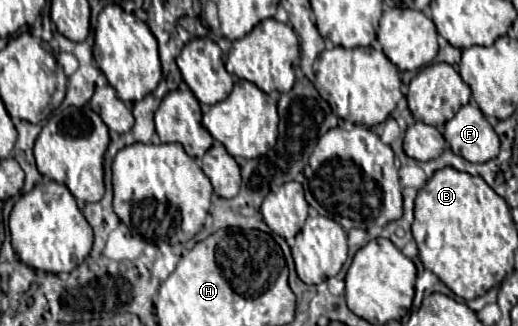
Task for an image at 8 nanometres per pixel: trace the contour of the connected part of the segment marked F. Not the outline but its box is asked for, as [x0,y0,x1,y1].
[444,103,500,163]

